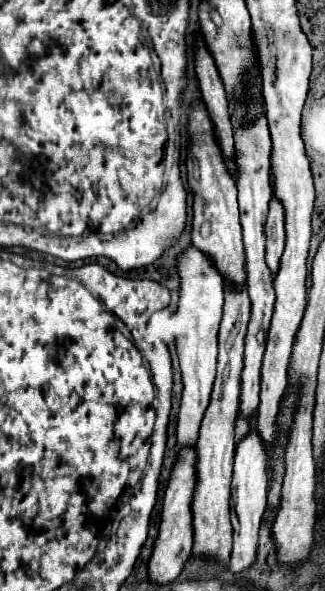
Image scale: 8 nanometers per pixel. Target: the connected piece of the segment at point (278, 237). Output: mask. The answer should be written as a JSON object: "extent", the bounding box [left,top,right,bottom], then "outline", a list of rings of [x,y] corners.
{"extent":[265,197,285,277],"outline":[[[273,197],[269,205],[269,217],[267,217],[267,243],[265,243],[265,263],[275,277],[279,271],[279,259],[283,255],[285,245],[285,213],[281,205],[277,205],[277,199]]]}

